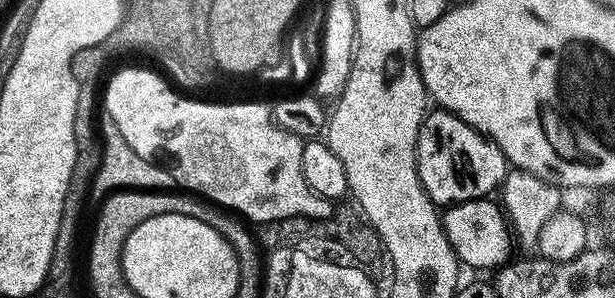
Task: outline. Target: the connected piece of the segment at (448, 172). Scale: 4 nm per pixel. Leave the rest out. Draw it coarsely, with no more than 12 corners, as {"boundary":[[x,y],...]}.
{"boundary":[[441,107],[418,132],[435,206],[489,198],[505,155]]}

